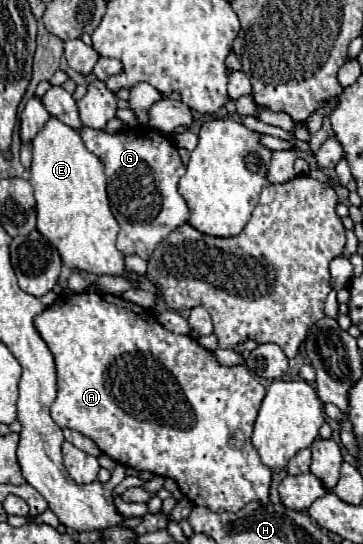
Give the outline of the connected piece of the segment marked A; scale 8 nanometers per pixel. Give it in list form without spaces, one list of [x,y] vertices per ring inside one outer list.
[[[80,292],[80,294],[58,296],[58,300],[52,306],[48,306],[42,314],[38,314],[34,318],[34,326],[56,360],[58,396],[52,404],[52,418],[60,428],[70,428],[70,430],[76,430],[76,432],[92,438],[96,442],[96,446],[104,454],[108,454],[112,460],[116,460],[118,464],[132,466],[136,470],[148,470],[152,474],[160,474],[160,476],[176,480],[180,490],[188,496],[188,500],[192,504],[202,504],[202,506],[208,506],[210,510],[216,510],[216,512],[238,512],[240,508],[244,508],[252,500],[268,502],[272,472],[266,464],[262,464],[262,460],[260,460],[260,456],[258,456],[258,452],[250,440],[252,438],[252,426],[254,426],[254,420],[256,420],[256,414],[258,414],[258,408],[260,408],[260,402],[262,402],[266,390],[250,374],[250,370],[246,366],[232,366],[232,368],[222,366],[216,360],[216,356],[210,350],[206,350],[204,346],[200,346],[194,338],[166,330],[154,318],[154,314],[150,314],[148,310],[136,306],[134,302],[124,300],[122,296],[104,294],[104,292]]]

